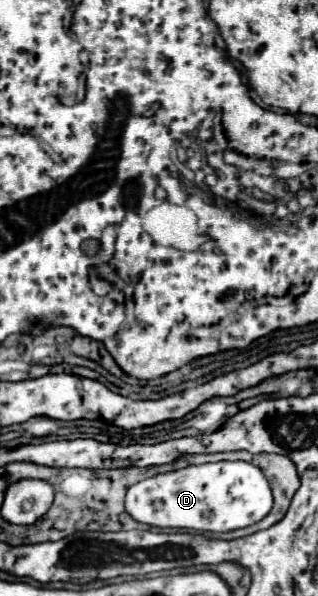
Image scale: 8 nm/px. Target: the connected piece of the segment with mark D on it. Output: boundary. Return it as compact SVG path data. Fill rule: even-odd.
M247 461L191 465L143 479L127 489L127 513L145 525L195 531L233 531L261 521L273 505L271 489L259 467Z

